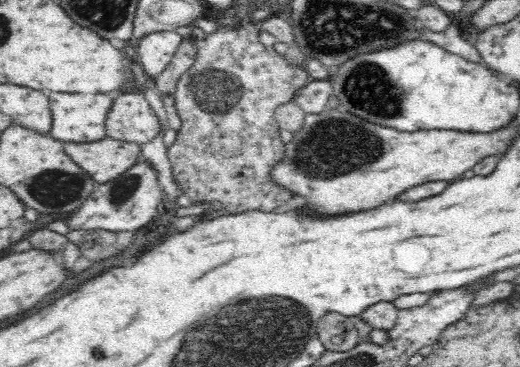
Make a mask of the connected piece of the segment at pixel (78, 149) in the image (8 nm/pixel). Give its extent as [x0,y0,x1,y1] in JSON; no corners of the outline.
[65,137,139,185]

